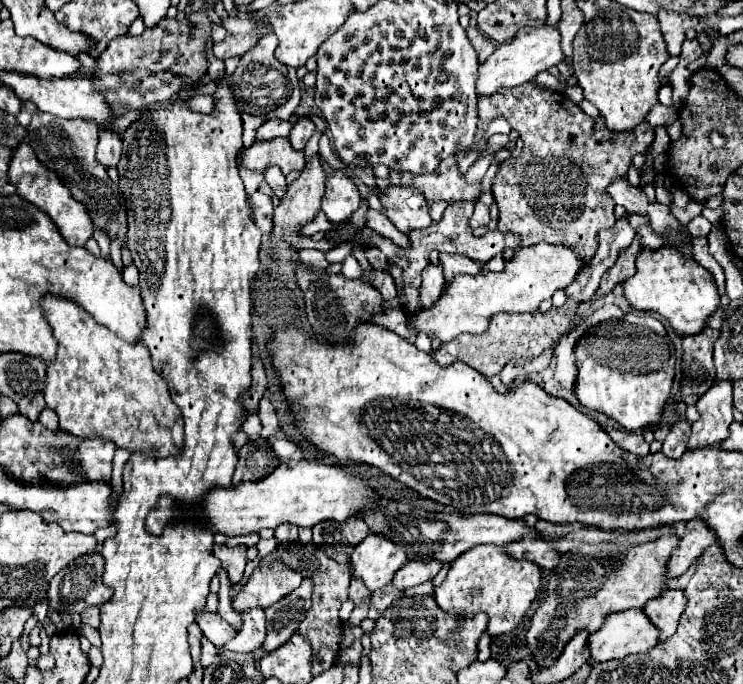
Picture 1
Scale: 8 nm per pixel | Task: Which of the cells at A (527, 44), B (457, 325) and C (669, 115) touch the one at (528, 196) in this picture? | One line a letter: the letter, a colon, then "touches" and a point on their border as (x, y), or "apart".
A: touches (505, 88)
B: touches (555, 244)
C: touches (649, 124)

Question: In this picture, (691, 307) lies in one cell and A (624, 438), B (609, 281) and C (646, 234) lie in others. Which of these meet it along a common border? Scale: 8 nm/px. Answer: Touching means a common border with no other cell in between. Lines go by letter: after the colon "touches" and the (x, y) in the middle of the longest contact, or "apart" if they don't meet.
A: apart
B: touches (634, 265)
C: touches (655, 248)

